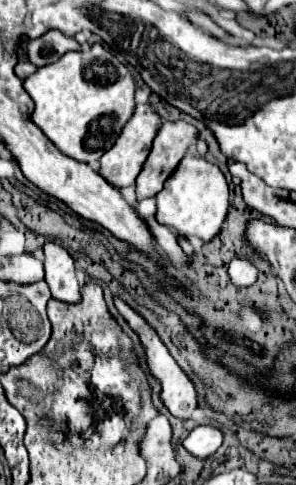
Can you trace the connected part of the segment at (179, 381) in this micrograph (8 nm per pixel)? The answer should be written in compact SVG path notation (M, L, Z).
M115 299L115 307L117 307L117 311L123 315L123 319L129 323L129 327L139 335L139 339L141 339L141 345L143 345L143 349L145 349L145 361L147 361L147 367L149 367L149 371L151 371L151 375L159 381L159 385L161 385L161 393L159 393L159 397L161 397L161 403L167 407L167 411L173 415L173 417L177 417L177 419L189 419L189 415L195 411L195 407L197 407L197 395L195 395L195 387L193 387L193 383L187 379L187 375L181 371L181 367L175 363L175 359L169 355L169 351L167 351L167 347L161 343L161 339L157 337L157 333L145 323L145 319L141 317L141 315L137 315L127 303L123 303L121 299Z

